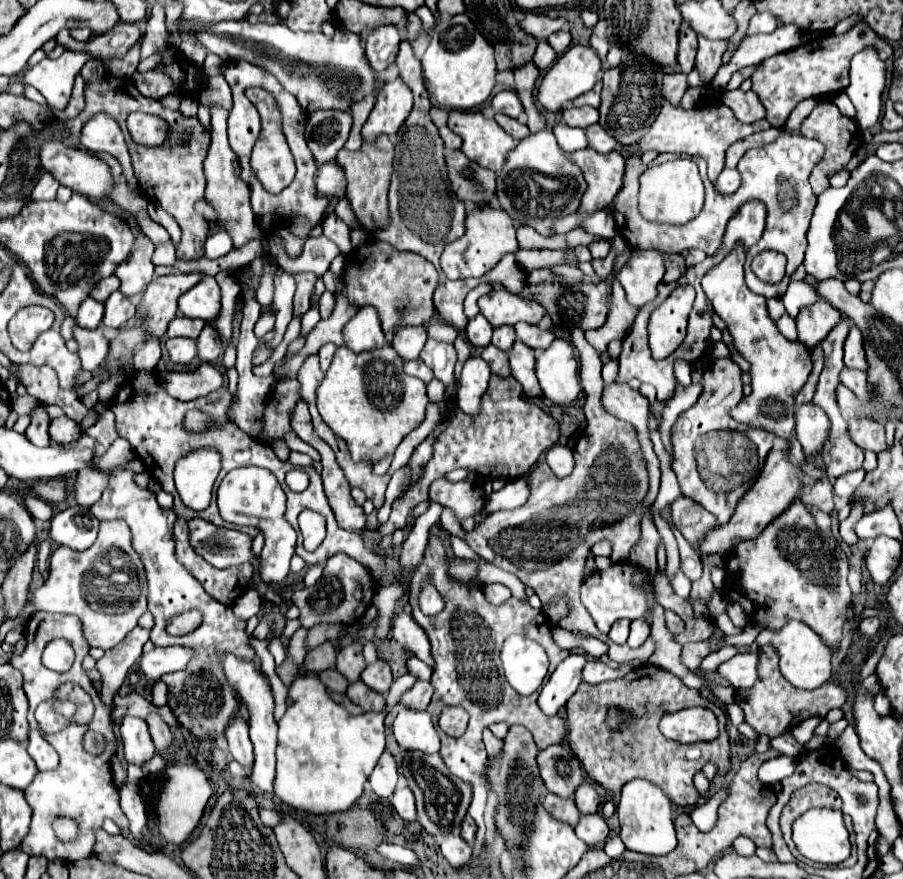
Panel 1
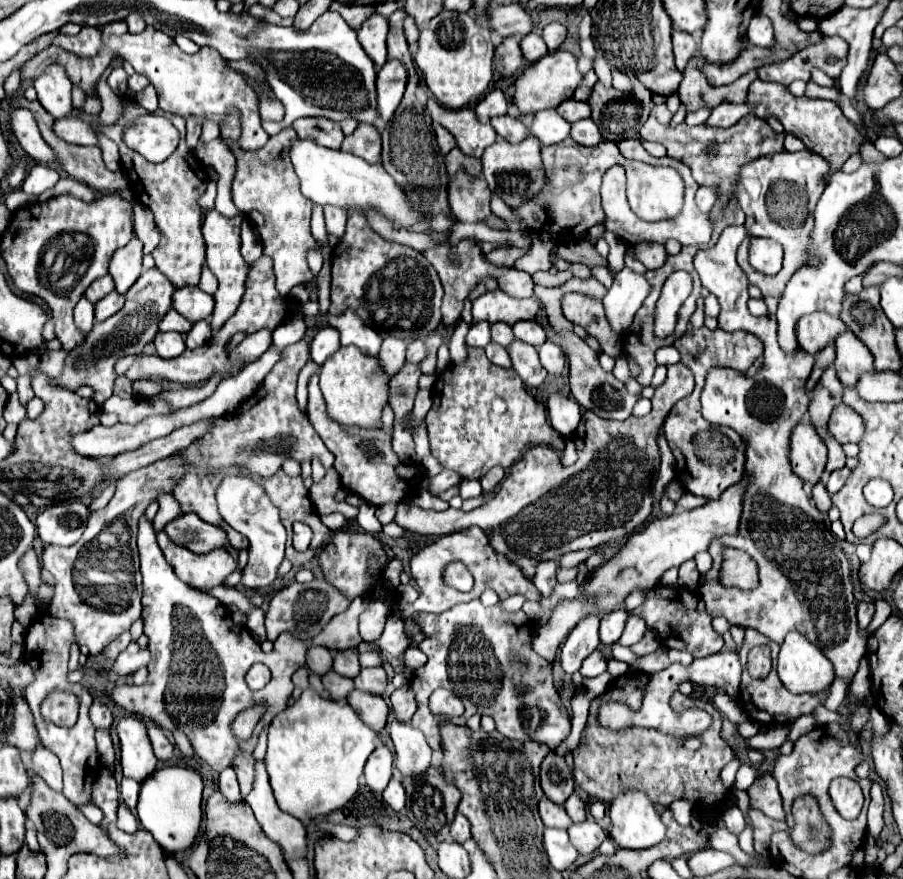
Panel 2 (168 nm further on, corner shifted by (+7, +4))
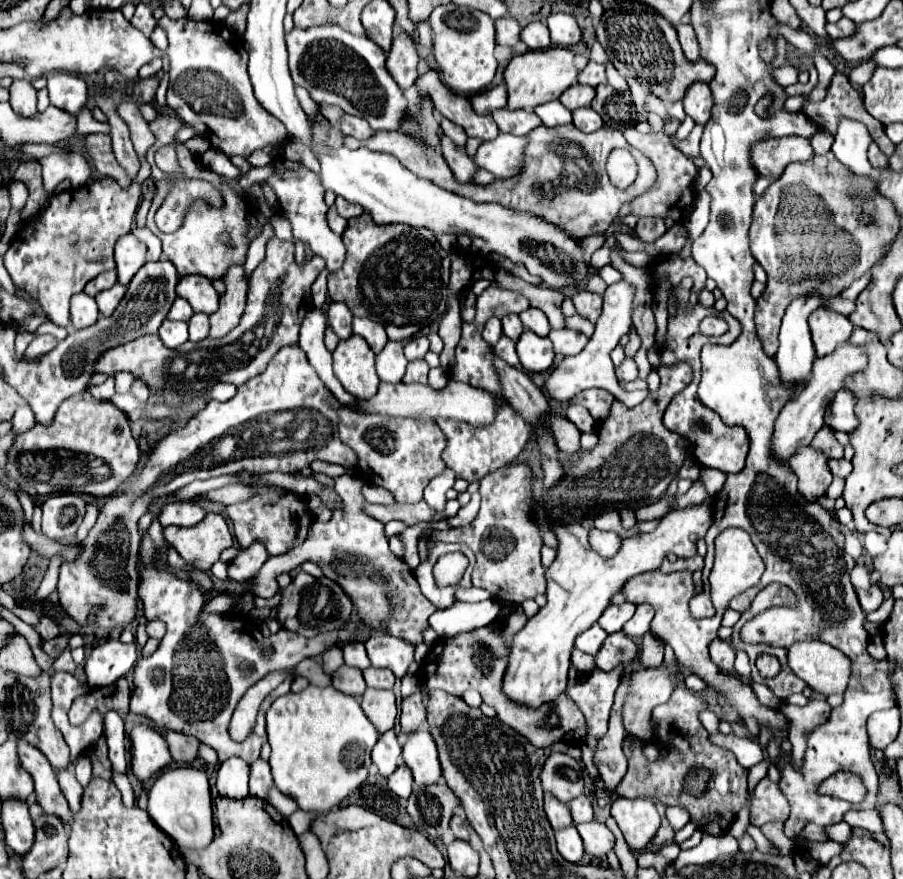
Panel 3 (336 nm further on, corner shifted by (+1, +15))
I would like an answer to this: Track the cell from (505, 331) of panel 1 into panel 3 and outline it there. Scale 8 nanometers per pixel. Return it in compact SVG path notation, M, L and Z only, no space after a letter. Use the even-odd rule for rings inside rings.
M505 315L501 319L501 323L503 323L503 333L513 341L517 341L519 335L523 333L523 325L521 325L521 319L517 315Z

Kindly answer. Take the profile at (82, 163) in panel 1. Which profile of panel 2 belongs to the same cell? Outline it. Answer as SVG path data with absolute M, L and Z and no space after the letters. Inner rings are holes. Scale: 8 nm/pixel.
M15 110L11 116L11 128L21 144L21 148L37 162L55 166L59 158L55 156L55 150L41 138L39 128L33 120L33 114L29 110Z

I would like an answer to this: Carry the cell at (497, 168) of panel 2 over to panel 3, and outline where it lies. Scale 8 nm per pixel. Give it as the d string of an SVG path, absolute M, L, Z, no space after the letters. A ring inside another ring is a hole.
M501 133L493 141L485 141L473 161L477 167L487 169L495 177L509 179L519 173L523 165L523 151L527 145L527 137L515 137L515 135L505 135Z

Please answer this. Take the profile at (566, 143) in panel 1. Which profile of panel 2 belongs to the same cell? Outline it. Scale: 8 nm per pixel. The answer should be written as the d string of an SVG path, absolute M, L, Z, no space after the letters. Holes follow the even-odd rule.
M555 110L535 114L531 130L543 144L559 144L569 138L569 122L563 120Z

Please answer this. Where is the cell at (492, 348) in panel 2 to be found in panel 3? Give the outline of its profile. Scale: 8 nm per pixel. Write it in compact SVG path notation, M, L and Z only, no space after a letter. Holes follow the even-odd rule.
M503 335L503 337L499 339L499 343L493 347L493 351L495 351L501 359L505 359L509 365L519 367L519 357L517 357L517 353L515 353L515 343L509 341L509 337Z

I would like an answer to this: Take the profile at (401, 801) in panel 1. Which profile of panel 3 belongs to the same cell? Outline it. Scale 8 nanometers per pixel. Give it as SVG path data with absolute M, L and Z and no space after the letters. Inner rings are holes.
M401 763L401 765L395 769L395 773L393 773L391 777L388 777L387 786L395 795L407 799L407 797L411 795L411 787L413 787L411 769L409 769L405 763Z

